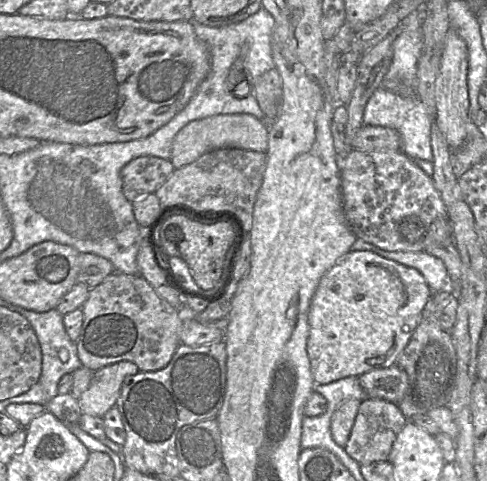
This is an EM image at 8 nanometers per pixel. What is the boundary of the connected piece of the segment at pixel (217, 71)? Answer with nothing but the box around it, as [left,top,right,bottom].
[154,7,277,147]

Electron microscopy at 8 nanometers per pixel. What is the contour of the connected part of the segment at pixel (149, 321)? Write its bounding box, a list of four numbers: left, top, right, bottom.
[75,272,184,372]

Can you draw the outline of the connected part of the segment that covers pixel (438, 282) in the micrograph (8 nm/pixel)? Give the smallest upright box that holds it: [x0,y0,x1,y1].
[350,239,451,292]

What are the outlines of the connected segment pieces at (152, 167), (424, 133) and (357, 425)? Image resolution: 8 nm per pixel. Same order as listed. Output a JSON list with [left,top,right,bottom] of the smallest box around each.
[[121,156,174,202],[363,87,434,176],[344,398,409,465]]

